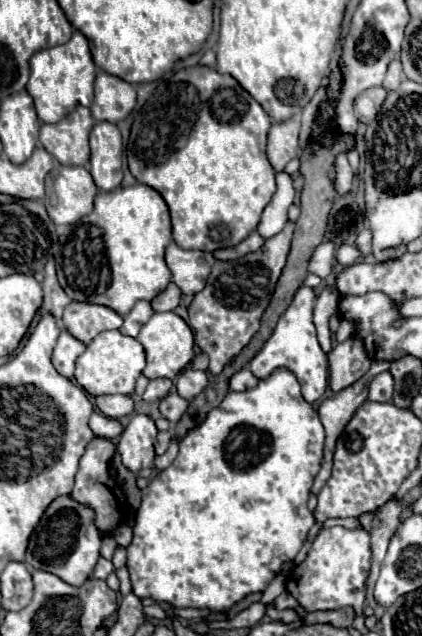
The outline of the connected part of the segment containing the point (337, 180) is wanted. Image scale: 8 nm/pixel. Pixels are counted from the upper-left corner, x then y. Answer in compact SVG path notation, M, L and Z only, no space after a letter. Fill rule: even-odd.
M338 154L334 160L334 188L338 192L338 196L344 196L350 192L352 188L352 180L354 180L354 170L348 164L346 154Z

